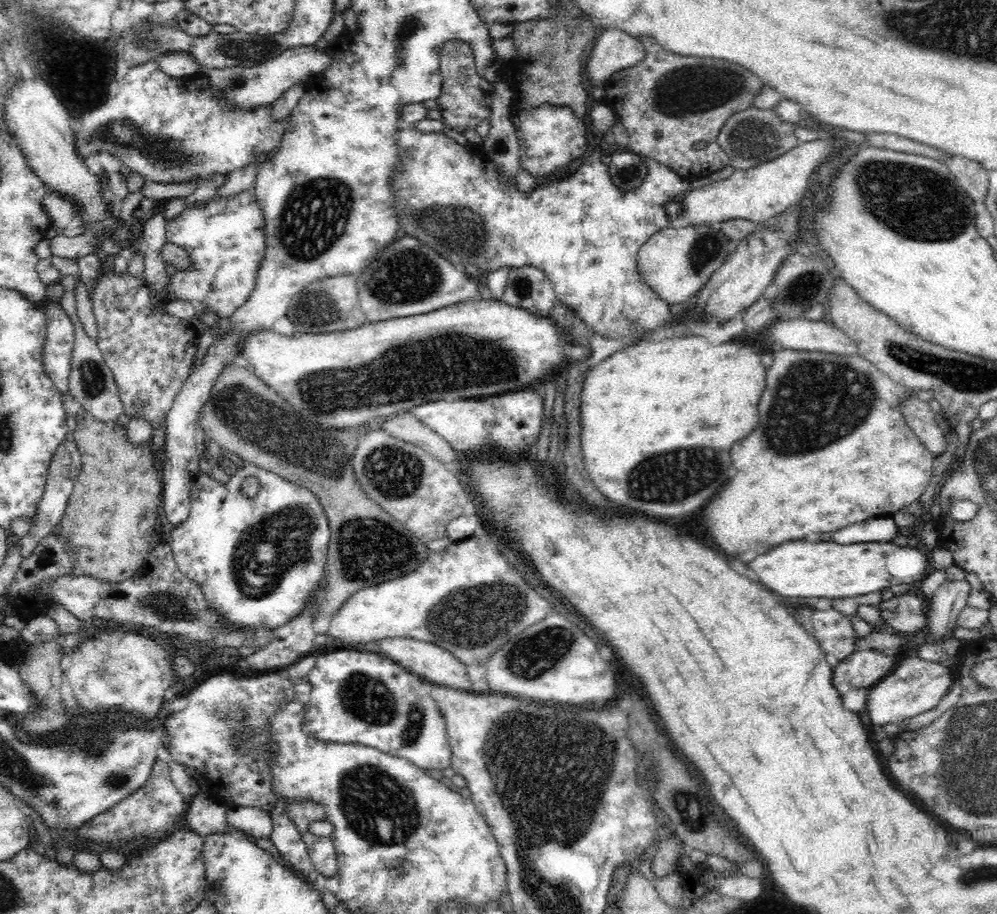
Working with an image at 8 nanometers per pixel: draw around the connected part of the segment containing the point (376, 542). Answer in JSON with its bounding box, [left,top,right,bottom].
[198,362,430,634]

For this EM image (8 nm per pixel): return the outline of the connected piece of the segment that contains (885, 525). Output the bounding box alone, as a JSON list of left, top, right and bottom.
[832,516,898,544]

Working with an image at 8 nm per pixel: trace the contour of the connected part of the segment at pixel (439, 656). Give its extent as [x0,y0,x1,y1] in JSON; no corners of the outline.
[376,638,478,691]

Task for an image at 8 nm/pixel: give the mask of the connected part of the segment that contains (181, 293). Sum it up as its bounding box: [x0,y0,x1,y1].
[166,192,266,318]

